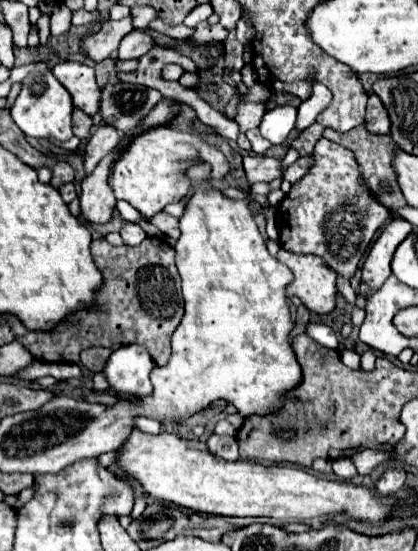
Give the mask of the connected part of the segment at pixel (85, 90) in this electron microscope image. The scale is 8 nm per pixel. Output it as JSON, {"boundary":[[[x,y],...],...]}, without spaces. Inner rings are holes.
{"boundary":[[[60,61],[50,71],[68,89],[76,107],[80,107],[88,115],[96,115],[100,87],[96,85],[94,69],[88,63]]]}

